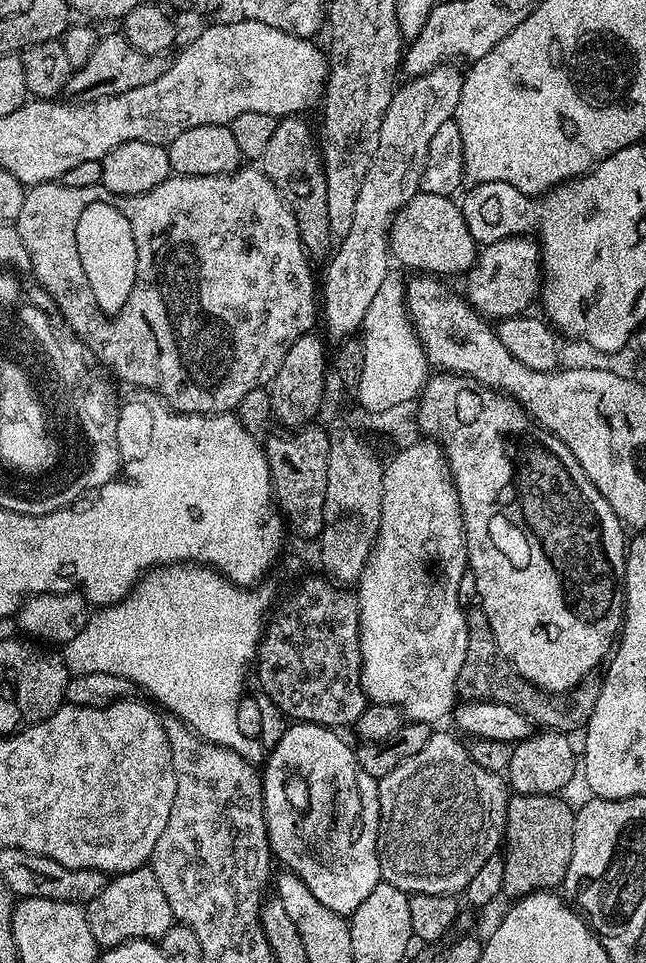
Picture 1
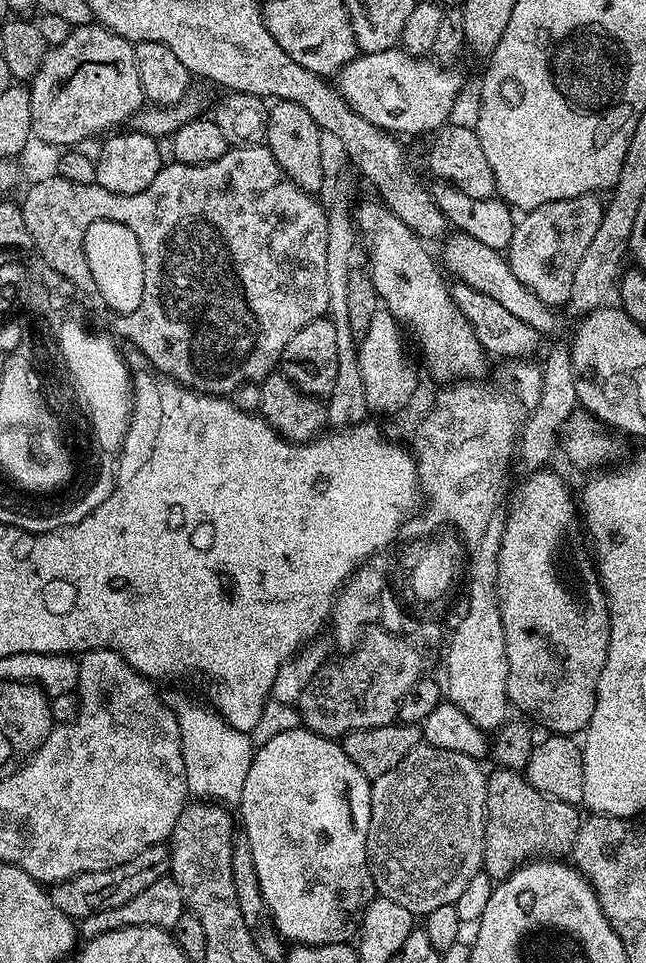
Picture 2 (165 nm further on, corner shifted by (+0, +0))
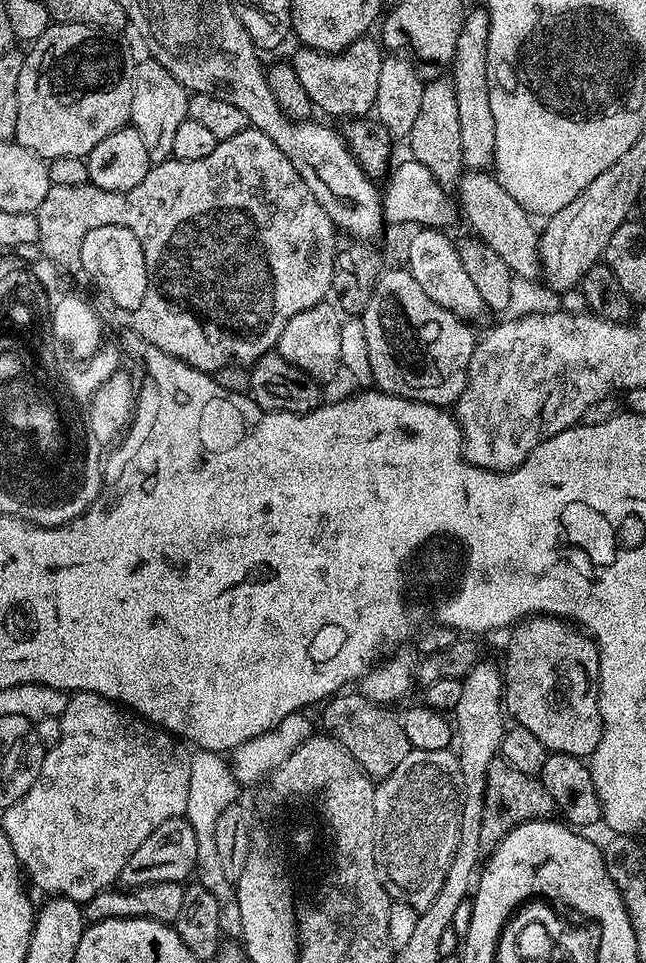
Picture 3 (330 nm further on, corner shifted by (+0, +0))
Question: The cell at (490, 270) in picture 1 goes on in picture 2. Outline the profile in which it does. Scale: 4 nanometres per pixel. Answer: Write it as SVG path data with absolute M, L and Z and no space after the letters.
M589 194L578 198L562 198L558 202L546 202L546 206L525 211L515 221L512 235L507 241L506 259L512 267L514 278L526 286L542 302L553 306L567 305L570 286L574 286L574 274L586 246L598 234L602 222L605 201L599 195Z

